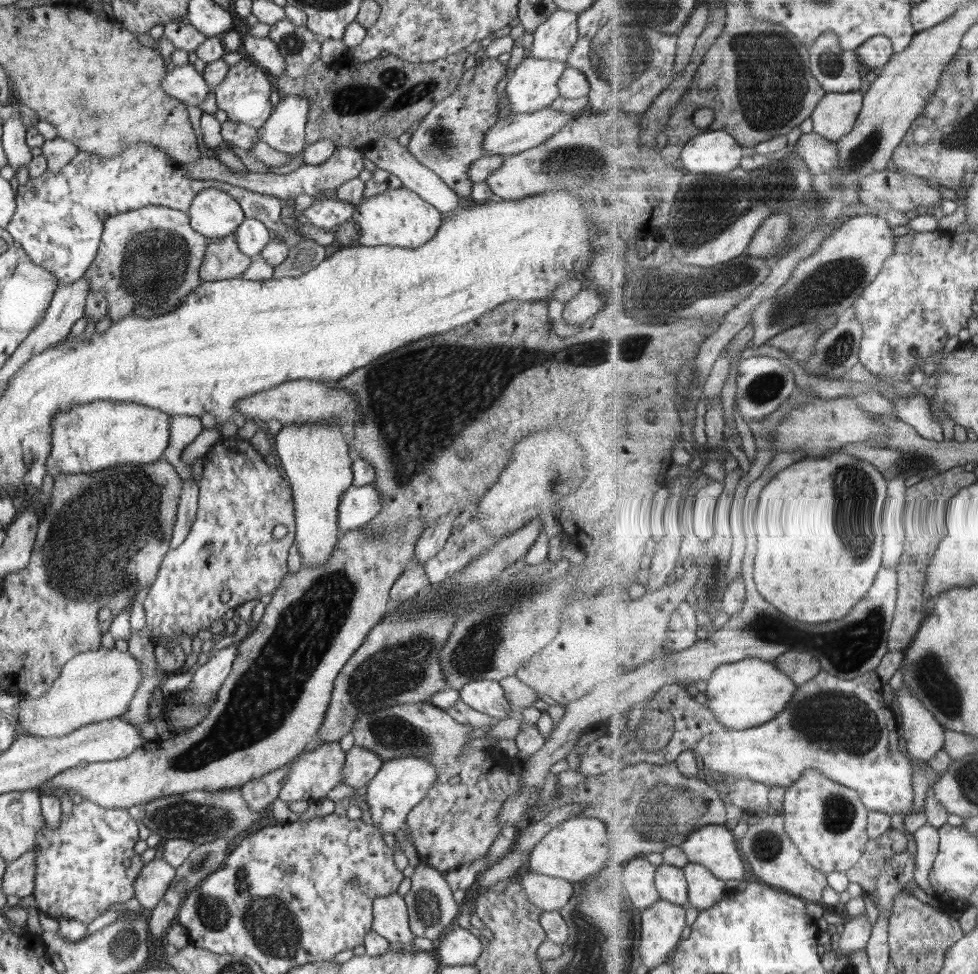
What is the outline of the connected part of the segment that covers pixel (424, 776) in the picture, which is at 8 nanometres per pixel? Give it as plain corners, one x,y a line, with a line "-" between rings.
406,755
386,761
368,784
366,803
371,813
375,827
382,836
393,834
403,829
410,810
413,810
421,801
425,801
432,783
436,781
436,770
426,758
418,755

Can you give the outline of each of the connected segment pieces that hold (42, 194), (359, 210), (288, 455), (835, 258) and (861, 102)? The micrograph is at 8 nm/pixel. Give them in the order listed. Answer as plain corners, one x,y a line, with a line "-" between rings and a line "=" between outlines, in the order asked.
145,142
126,146
122,154
106,157
106,160
79,151
70,164
64,166
58,174
46,169
40,176
28,179
22,186
16,186
16,210
6,229
15,242
26,251
32,262
51,272
60,285
70,285
83,276
96,258
105,218
148,205
187,211
196,193
212,187
228,192
240,202
241,188
218,180
195,180
187,174
184,165
163,150
=
404,186
362,199
351,218
358,230
358,244
393,247
423,245
437,233
443,221
443,215
435,206
=
290,424
284,425
274,440
280,464
293,492
295,542
298,543
302,567
321,568
331,557
341,534
337,527
337,508
342,493
353,485
348,439
343,436
340,424
=
878,212
860,215
846,221
831,237
828,237
820,248
808,258
801,260
793,272
792,278
780,288
776,298
764,300
754,314
756,338
754,344
767,344
776,336
791,330
794,327
812,321
822,315
832,315
832,312
841,314
844,310
856,305
858,298
879,277
886,268
887,262
896,254
898,236
892,232
894,226
888,222
885,215
=
866,92
829,93
813,116
814,130
838,142
858,124
865,107

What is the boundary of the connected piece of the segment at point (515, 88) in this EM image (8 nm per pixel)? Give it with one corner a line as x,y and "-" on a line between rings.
526,54
506,86
510,112
528,114
550,107
560,97
557,82
565,69
564,62

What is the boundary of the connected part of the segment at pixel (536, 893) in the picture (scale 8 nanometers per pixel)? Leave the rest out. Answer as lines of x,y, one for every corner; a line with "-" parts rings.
527,868
518,877
529,901
543,912
560,912
576,893
577,885
563,878
540,874

